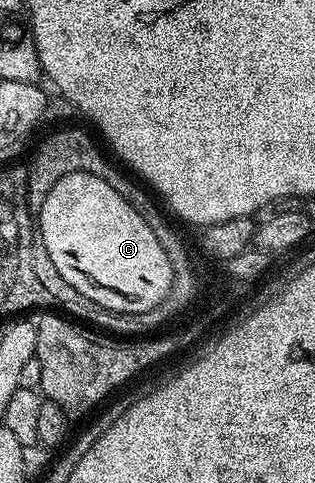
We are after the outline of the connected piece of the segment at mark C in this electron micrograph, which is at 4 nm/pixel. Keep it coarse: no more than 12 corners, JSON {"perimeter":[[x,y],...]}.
{"perimeter":[[102,177],[46,193],[46,253],[79,293],[146,313],[171,257]]}

